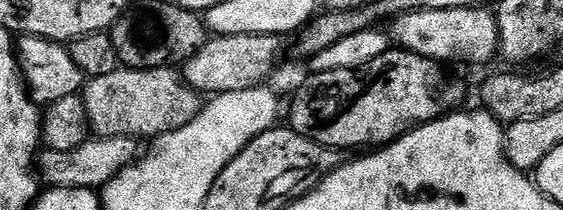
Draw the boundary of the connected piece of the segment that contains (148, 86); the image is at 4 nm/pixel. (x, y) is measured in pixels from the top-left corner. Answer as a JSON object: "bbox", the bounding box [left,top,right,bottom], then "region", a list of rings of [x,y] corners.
{"bbox":[82,66,202,141],"region":[[[121,66],[114,73],[106,73],[106,77],[88,79],[82,94],[91,134],[101,139],[126,136],[138,141],[152,141],[182,129],[182,125],[190,125],[202,106],[200,92],[195,91],[183,74],[172,67],[143,71]]]}

